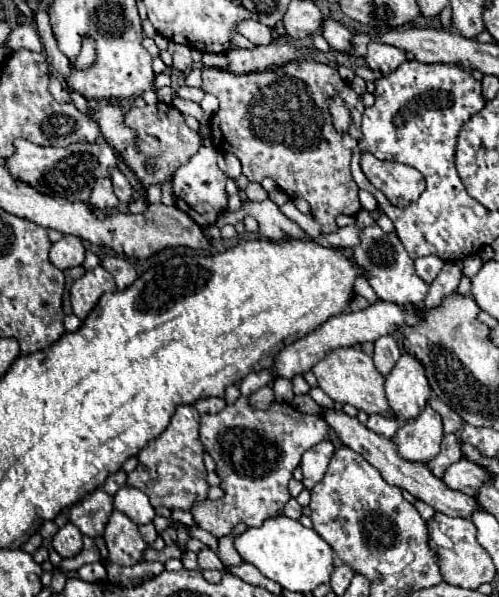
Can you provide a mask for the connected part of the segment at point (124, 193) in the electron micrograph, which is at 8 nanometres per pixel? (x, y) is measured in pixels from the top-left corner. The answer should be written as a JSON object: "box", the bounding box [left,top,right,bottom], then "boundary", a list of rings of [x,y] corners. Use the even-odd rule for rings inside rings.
{"box":[108,168,132,202],"boundary":[[[112,168],[108,170],[110,172],[110,180],[112,180],[112,186],[114,186],[114,194],[118,196],[120,202],[130,202],[130,196],[132,196],[132,184],[130,180],[118,170],[118,168]]]}

